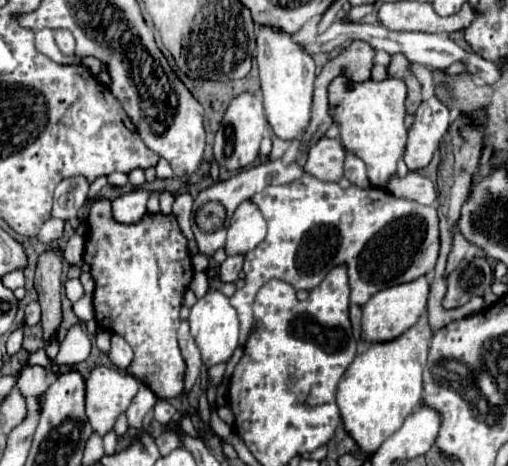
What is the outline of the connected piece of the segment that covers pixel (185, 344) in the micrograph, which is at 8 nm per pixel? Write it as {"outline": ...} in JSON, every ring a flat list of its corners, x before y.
{"outline":[[187,320,181,322,177,340,179,340,181,354,185,356,185,362,187,362,187,374,185,374,185,394,187,394,191,390,191,386,195,384,195,380,199,378,199,368,201,368,201,352,197,348,193,336,189,334,189,322]]}

